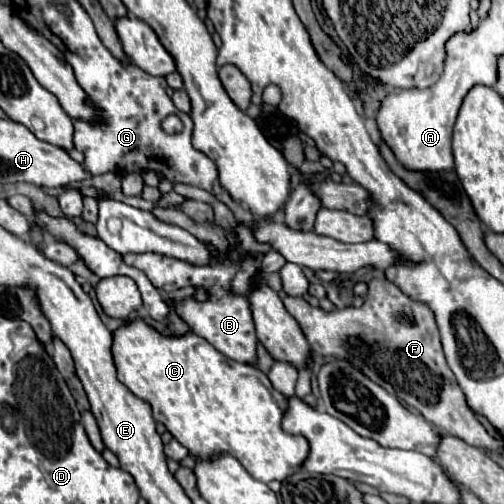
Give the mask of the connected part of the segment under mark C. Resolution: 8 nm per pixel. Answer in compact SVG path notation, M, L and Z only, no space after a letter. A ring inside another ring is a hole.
M137 319L113 333L113 359L117 365L119 381L135 397L151 405L153 419L163 423L167 431L183 447L187 447L195 459L213 459L229 453L247 469L249 475L263 483L283 481L287 479L287 475L299 471L307 461L307 439L303 439L301 435L289 435L281 427L283 415L287 413L287 399L279 391L275 391L269 377L253 365L225 357L203 337L195 333L187 333L185 337L165 337Z

